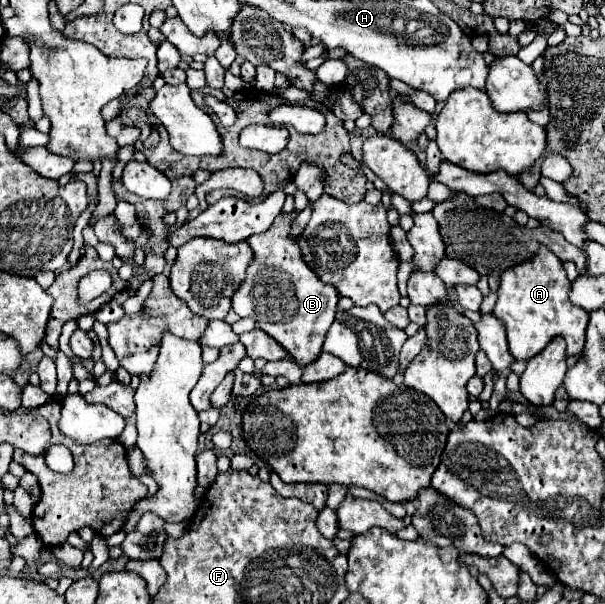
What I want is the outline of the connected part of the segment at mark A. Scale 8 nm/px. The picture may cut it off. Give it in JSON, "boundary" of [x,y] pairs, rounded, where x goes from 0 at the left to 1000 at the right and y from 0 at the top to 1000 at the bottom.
{"boundary":[[[891,407],[888,421],[864,437],[838,444],[828,454],[825,470],[825,493],[818,503],[815,520],[831,533],[838,546],[841,583],[855,596],[874,596],[888,583],[901,576],[901,570],[917,560],[931,556],[937,566],[937,586],[957,589],[967,570],[967,543],[974,520],[964,510],[954,510],[940,497],[940,460],[927,440],[927,430],[917,427],[914,417]]]}

